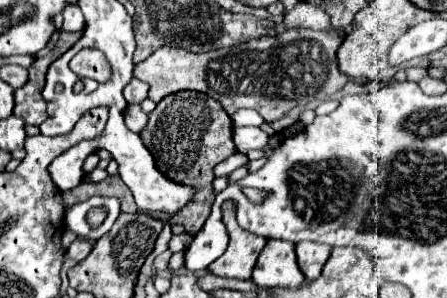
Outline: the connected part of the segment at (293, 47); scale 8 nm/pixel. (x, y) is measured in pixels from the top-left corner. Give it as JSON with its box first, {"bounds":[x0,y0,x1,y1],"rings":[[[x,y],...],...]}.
{"bounds":[133,29,349,123],"rings":[[[287,29],[279,37],[263,37],[263,39],[251,39],[241,45],[233,45],[229,49],[215,49],[207,53],[191,53],[181,47],[159,47],[153,55],[149,55],[145,61],[135,65],[133,75],[145,83],[151,85],[149,99],[153,103],[159,103],[159,99],[177,93],[177,91],[199,91],[223,105],[227,115],[233,115],[237,109],[247,107],[255,109],[267,123],[273,123],[281,119],[289,109],[297,105],[307,105],[311,101],[321,101],[335,91],[339,91],[349,79],[339,71],[335,51],[339,49],[339,43],[343,41],[343,31],[313,31],[313,29]]]}

